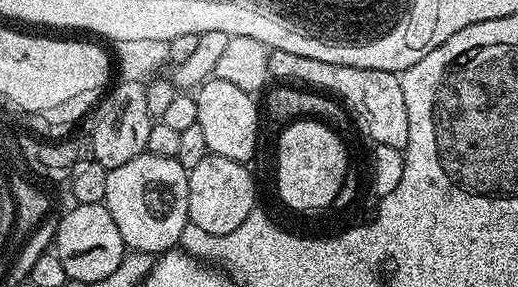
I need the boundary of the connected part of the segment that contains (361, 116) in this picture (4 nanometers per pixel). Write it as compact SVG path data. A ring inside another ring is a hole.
M271 49L268 53L268 75L280 82L295 82L324 94L331 94L342 102L350 120L360 127L373 145L408 147L410 118L406 118L406 94L402 94L402 82L395 72L386 70L358 70L358 66L346 66L334 62L317 62L314 58L301 58L286 50Z

